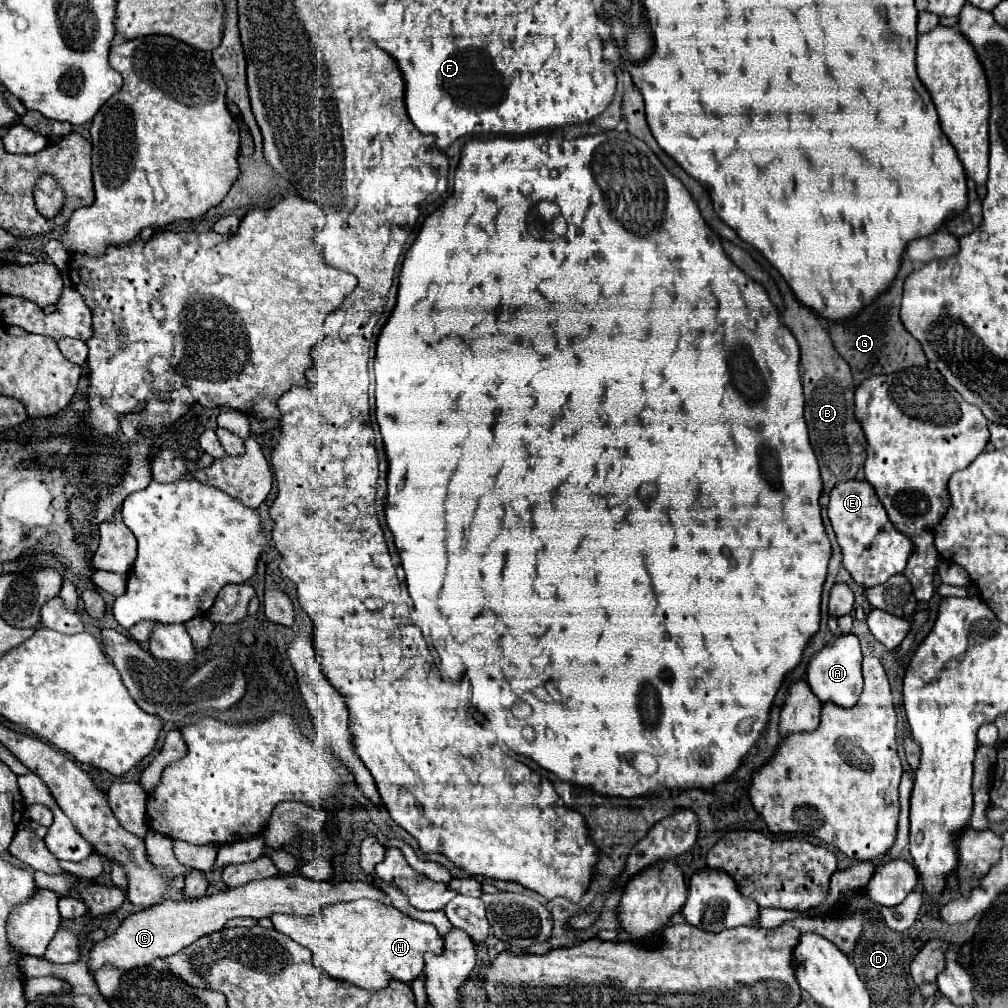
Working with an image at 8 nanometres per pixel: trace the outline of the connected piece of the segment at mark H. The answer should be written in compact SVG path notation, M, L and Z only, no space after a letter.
M353 900L333 904L313 916L271 914L275 930L313 952L313 962L331 978L347 980L363 988L383 988L391 978L411 984L423 972L423 954L443 952L443 938L427 922L413 920L395 906L377 900Z

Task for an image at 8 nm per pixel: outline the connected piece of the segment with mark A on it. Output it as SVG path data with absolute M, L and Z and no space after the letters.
M841 634L833 640L827 648L821 648L815 652L807 666L807 682L813 690L813 694L821 702L835 702L843 708L855 706L859 700L861 688L863 688L863 676L861 676L861 646L855 634Z

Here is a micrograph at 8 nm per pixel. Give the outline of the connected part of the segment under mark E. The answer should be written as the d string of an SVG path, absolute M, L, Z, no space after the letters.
M865 480L839 482L831 490L827 516L837 536L837 544L841 546L843 566L853 576L853 580L865 588L883 584L891 576L901 574L909 556L915 552L911 538L891 524L883 504L875 496L875 490Z

